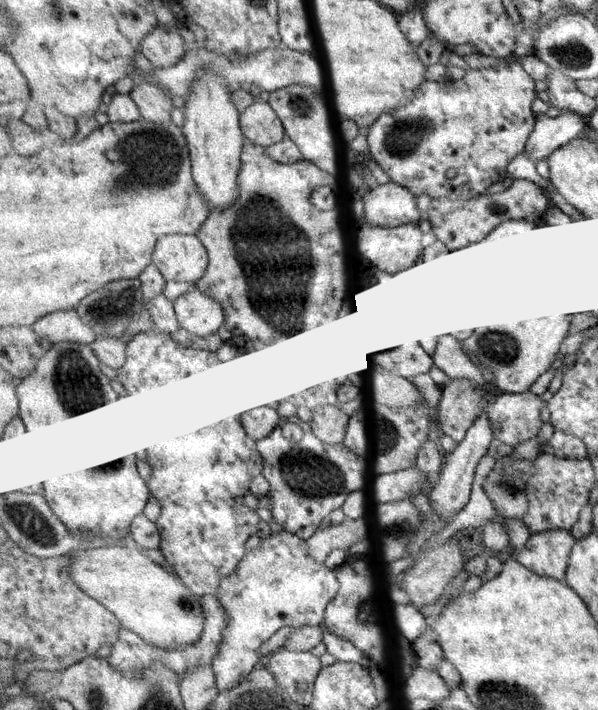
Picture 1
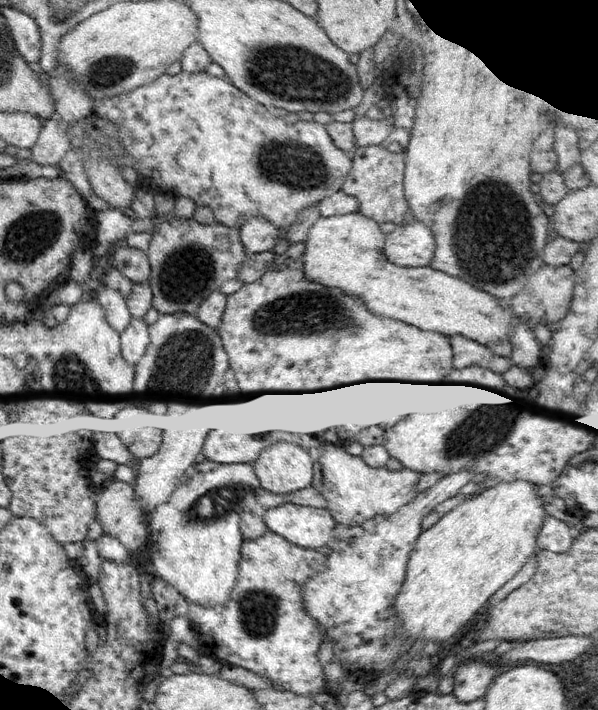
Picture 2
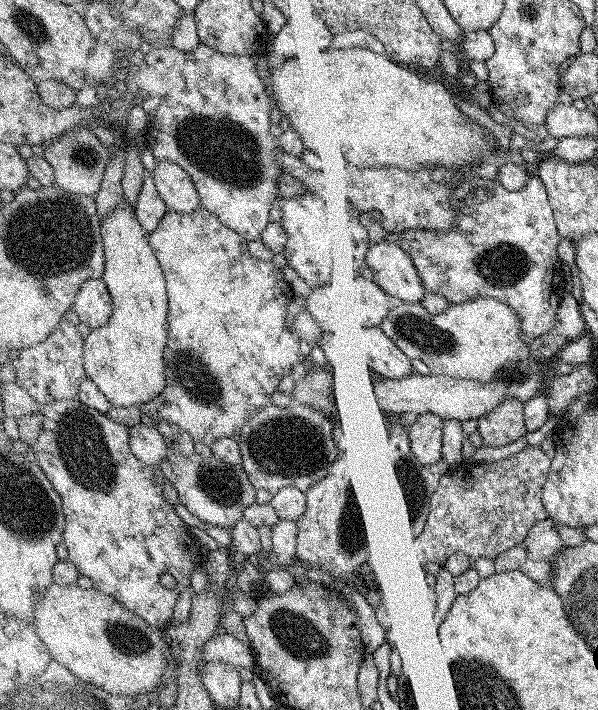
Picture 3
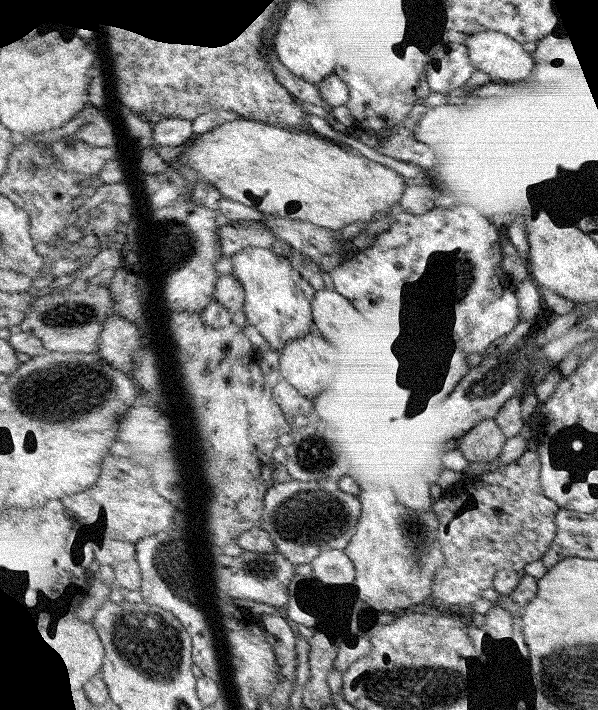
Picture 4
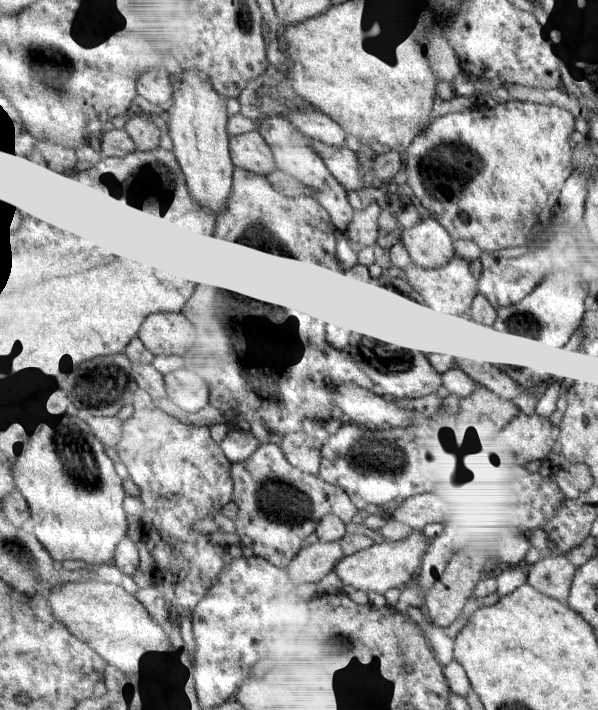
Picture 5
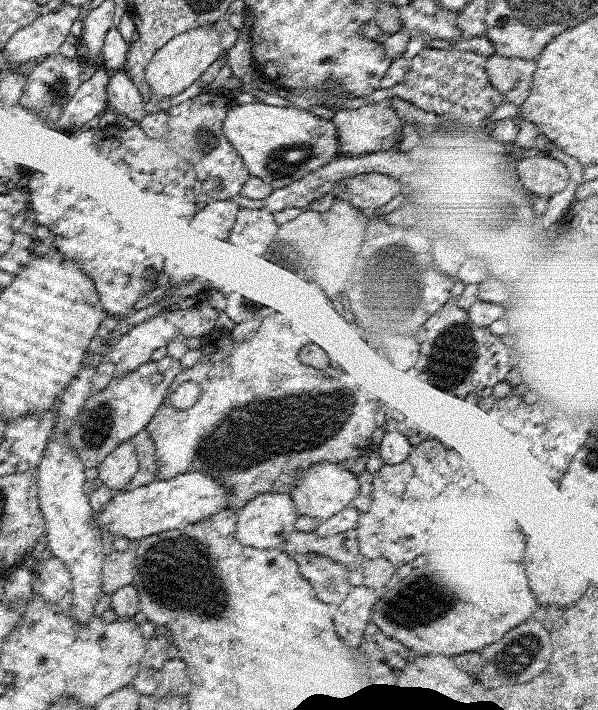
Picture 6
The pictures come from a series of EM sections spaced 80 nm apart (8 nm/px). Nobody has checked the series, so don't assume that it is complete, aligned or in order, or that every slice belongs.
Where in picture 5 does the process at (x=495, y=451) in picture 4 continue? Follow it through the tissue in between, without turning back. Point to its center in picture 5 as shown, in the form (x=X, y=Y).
(x=527, y=439)

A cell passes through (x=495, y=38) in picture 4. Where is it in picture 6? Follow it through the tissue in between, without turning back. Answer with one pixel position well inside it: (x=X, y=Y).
(x=45, y=35)

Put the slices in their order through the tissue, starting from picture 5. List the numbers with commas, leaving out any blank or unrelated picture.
5, 1, 6, 2, 3, 4

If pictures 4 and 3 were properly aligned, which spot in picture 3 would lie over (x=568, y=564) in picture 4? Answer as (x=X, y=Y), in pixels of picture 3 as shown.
(x=517, y=576)

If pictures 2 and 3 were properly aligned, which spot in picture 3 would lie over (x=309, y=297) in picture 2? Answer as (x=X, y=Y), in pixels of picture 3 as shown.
(x=173, y=368)

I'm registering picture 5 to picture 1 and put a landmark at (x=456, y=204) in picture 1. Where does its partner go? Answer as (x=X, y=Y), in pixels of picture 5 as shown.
(x=500, y=254)

